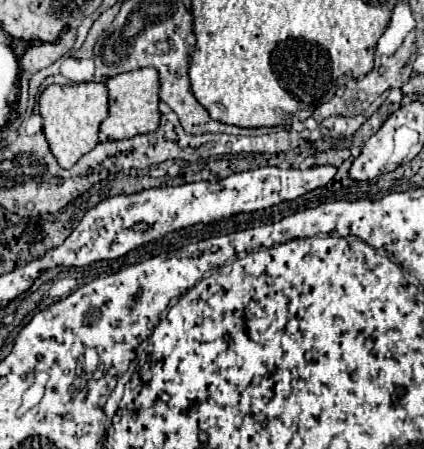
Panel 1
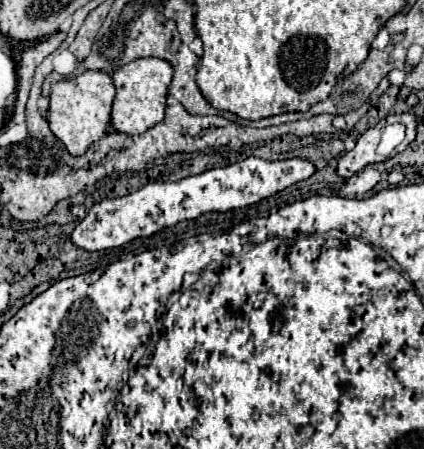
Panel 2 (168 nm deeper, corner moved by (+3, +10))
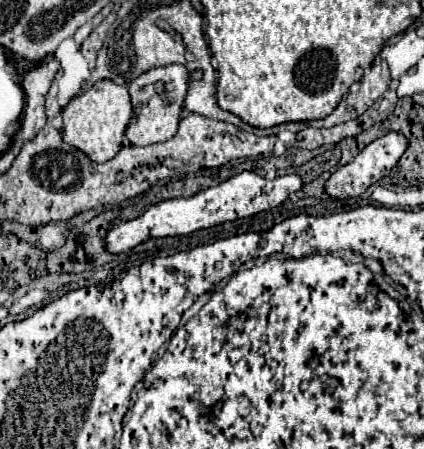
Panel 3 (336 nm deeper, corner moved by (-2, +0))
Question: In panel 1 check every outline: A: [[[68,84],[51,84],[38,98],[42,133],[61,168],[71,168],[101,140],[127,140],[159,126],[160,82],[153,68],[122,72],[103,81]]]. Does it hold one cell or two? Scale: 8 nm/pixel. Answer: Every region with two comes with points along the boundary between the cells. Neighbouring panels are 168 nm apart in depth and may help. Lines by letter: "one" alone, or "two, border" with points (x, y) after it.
A: two, border (103, 81), (107, 89), (107, 114), (98, 127), (101, 139)

